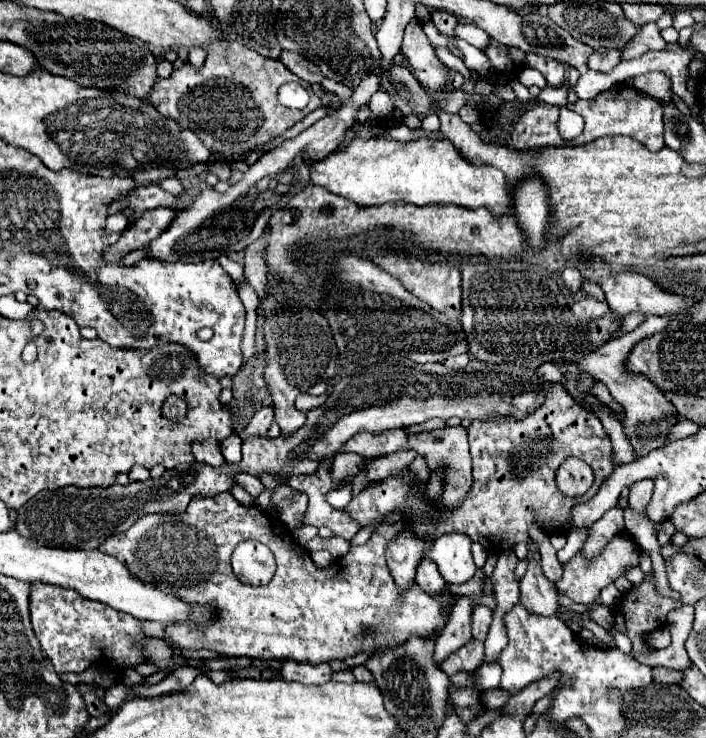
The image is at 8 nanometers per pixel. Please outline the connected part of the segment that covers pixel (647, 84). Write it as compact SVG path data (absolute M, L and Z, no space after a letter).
M649 72L647 76L643 74L643 76L633 78L633 86L635 86L637 90L641 90L641 92L649 92L649 96L653 96L653 98L657 98L657 100L671 100L669 86L665 84L665 80L667 80L667 78L665 78L663 72L659 72L659 74Z

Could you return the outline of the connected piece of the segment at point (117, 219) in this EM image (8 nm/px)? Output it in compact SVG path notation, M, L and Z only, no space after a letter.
M113 214L107 218L107 224L103 228L103 236L113 234L113 232L123 232L127 228L127 218L123 214Z

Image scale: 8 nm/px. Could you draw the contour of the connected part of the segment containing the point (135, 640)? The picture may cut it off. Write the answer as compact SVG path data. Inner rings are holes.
M33 582L31 624L57 674L83 672L85 668L101 662L107 662L107 666L137 666L143 662L141 640L145 634L141 630L141 622L129 614L115 612L107 604L87 600L73 590Z

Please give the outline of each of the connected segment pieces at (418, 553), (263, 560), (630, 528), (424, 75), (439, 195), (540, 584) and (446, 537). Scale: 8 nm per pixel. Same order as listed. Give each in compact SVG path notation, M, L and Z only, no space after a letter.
M401 528L399 534L389 542L385 556L399 590L409 588L409 584L415 578L415 568L421 556L425 556L427 548L429 548L427 542L419 540L415 534L411 534L405 528Z
M255 540L241 542L231 558L235 576L249 586L265 586L275 574L275 556L265 544Z
M627 508L627 512L625 512L625 528L635 538L639 548L651 554L653 570L655 570L655 584L659 584L657 588L659 588L661 594L667 594L669 592L667 580L665 580L665 574L661 574L661 572L665 572L665 566L663 566L663 558L659 554L661 546L659 546L657 536L655 536L653 522L647 518L647 514L637 514L637 512Z
M417 18L409 20L403 36L401 52L405 54L409 66L415 70L415 78L423 88L429 92L437 92L449 82L449 76L453 74L435 54L429 38L423 32L423 26Z
M353 138L345 148L329 154L311 168L311 182L353 200L357 206L407 202L415 206L455 204L461 208L487 208L495 218L511 212L513 200L507 178L495 166L479 166L449 144L449 140L419 138L407 144L389 138Z
M529 550L529 566L527 578L521 580L521 604L541 616L553 616L557 612L557 588L555 584L543 574L541 556L539 552Z
M443 534L431 544L427 558L437 564L441 576L449 584L465 584L477 572L471 554L471 544L473 542L465 534Z

